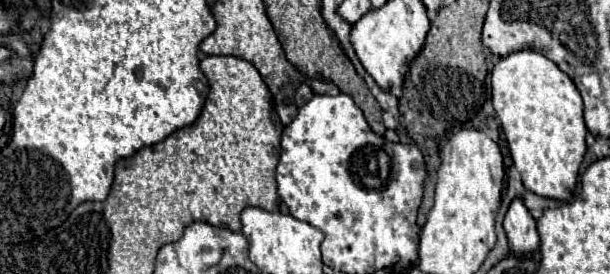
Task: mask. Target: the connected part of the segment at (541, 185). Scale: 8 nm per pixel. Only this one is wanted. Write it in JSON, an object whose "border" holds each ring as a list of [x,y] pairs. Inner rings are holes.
{"border":[[[517,51],[511,53],[509,57],[503,57],[491,71],[491,83],[493,83],[493,107],[505,129],[509,151],[517,171],[523,177],[525,189],[547,199],[569,201],[577,189],[579,167],[587,151],[583,101],[577,87],[573,85],[569,75],[565,75],[553,61],[549,61],[545,55],[537,51]]]}

